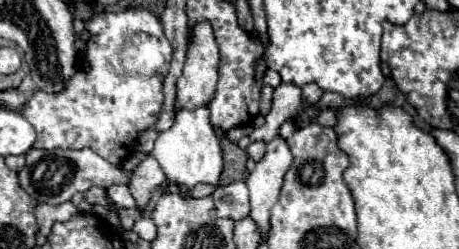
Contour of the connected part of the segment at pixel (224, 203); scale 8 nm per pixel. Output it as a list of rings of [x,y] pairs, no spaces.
[[[242,181],[230,183],[230,185],[220,185],[212,193],[212,197],[214,197],[214,203],[216,203],[214,213],[218,217],[230,217],[234,221],[240,221],[250,213],[248,187]]]

